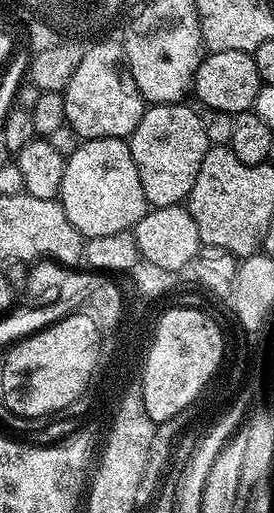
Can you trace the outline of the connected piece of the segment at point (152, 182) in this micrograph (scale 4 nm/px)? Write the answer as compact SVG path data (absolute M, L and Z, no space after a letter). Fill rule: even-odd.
M186 102L150 104L143 111L136 130L130 133L128 143L150 208L182 204L192 186L196 186L200 162L204 162L204 154L212 146L204 134L201 115L194 113Z

